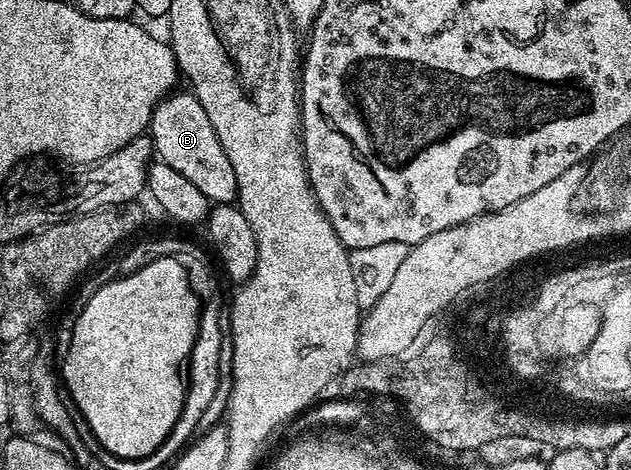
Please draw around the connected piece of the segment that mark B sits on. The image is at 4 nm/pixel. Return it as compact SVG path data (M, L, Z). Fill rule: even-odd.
M175 90L163 96L150 116L148 135L157 159L172 166L176 174L184 174L184 178L188 178L200 194L210 199L211 205L234 204L238 198L238 187L232 162L228 162L224 146L220 146L220 138L216 138L216 130L212 130L212 122L208 122L204 106L200 106L193 91L185 91Z

